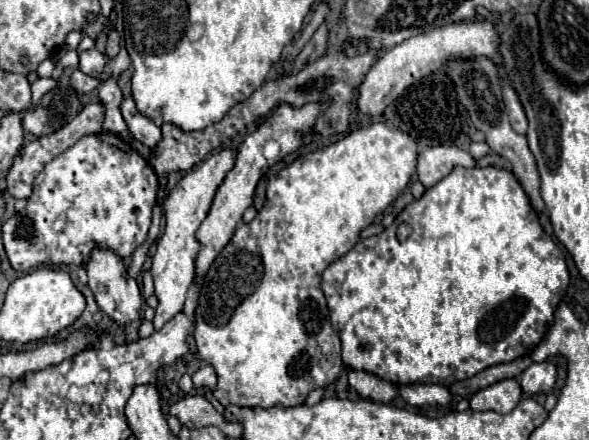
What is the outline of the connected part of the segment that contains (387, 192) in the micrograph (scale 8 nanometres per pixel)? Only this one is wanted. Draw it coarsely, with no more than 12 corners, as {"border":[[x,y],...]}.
{"border":[[384,123],[268,179],[194,323],[226,407],[342,371],[322,271],[394,203]]}

